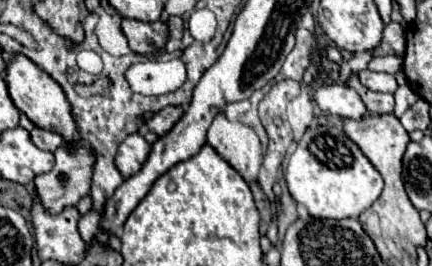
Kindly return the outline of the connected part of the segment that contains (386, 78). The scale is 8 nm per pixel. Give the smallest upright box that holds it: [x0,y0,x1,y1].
[359,69,399,93]

